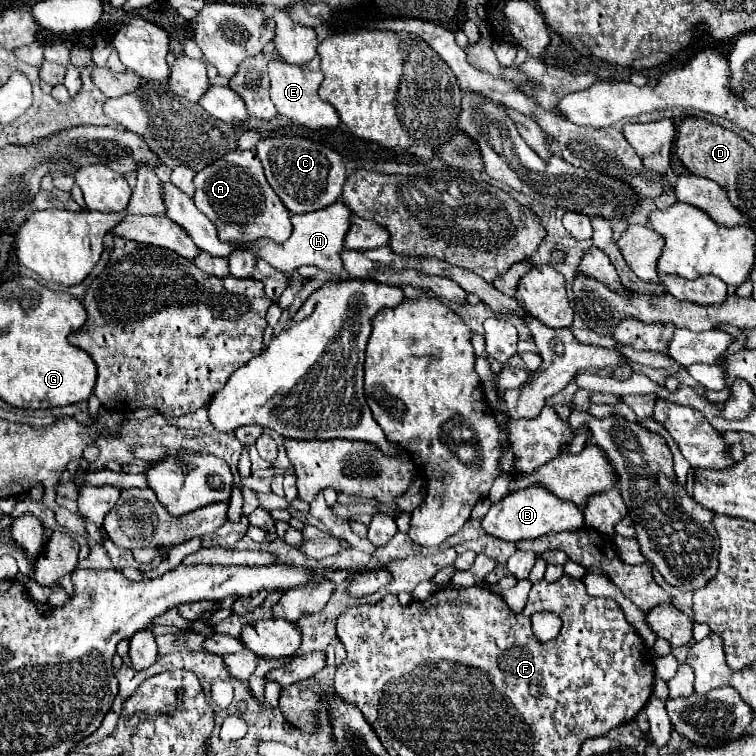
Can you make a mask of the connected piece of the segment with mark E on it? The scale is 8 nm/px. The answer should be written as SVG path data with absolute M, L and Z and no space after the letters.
M270 63L270 99L276 105L278 113L288 117L292 123L308 129L336 129L340 125L336 109L318 97L318 87L322 83L322 71L306 71L290 63Z

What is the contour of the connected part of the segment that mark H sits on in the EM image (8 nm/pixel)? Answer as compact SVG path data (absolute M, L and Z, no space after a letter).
M336 201L330 207L314 211L314 213L292 215L294 231L292 231L290 239L284 241L284 245L278 245L278 243L272 243L272 241L264 239L260 243L254 243L250 249L258 257L268 261L274 269L284 271L284 273L294 273L302 265L316 265L318 269L324 269L324 271L328 271L332 275L344 275L342 261L340 261L340 251L344 249L344 237L348 233L352 215L354 213L348 211L344 201Z

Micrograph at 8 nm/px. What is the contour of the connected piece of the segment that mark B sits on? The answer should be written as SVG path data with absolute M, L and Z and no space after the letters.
M532 485L530 489L518 489L508 493L502 501L494 503L486 517L482 519L482 527L488 535L504 539L504 541L520 541L520 539L538 539L548 533L558 531L576 531L584 527L584 513L574 503L552 495L546 487Z

